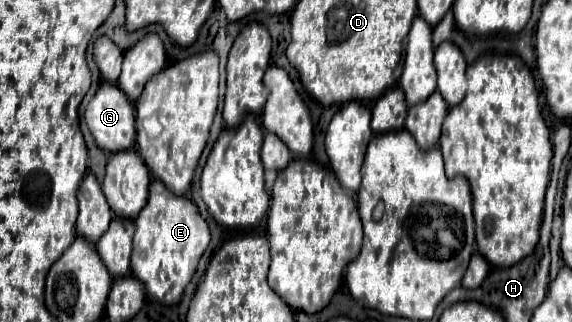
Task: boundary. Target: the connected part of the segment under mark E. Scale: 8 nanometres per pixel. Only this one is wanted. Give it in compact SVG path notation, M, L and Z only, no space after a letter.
M153 179L149 201L145 203L145 209L141 209L141 217L135 221L131 257L133 275L145 285L147 293L161 299L165 305L179 303L209 241L209 225L201 217L197 205L185 195L173 195L161 181Z

